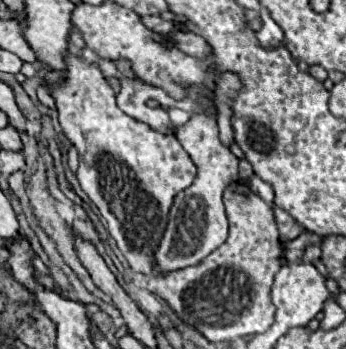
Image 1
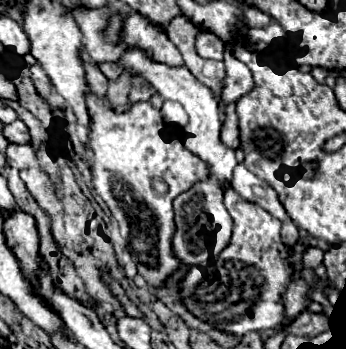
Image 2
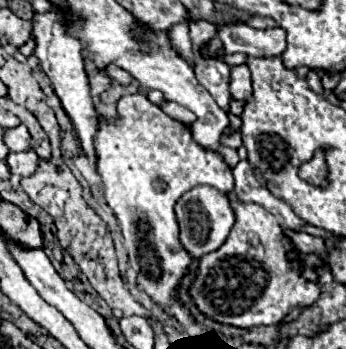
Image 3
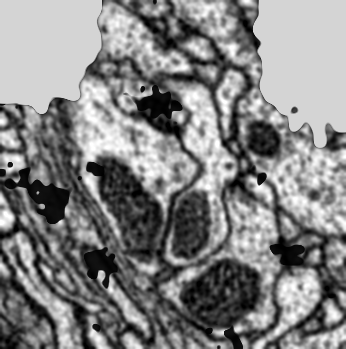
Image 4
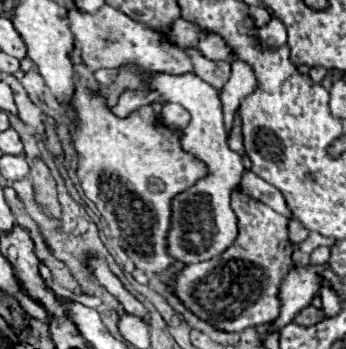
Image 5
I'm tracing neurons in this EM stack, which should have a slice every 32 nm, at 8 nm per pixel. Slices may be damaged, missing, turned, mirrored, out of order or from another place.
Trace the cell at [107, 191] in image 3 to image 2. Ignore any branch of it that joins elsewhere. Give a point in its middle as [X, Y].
[131, 152]

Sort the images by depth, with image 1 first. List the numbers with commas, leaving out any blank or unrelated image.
1, 4, 5, 2, 3

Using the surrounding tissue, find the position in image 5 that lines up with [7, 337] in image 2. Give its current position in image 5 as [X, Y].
[9, 335]

